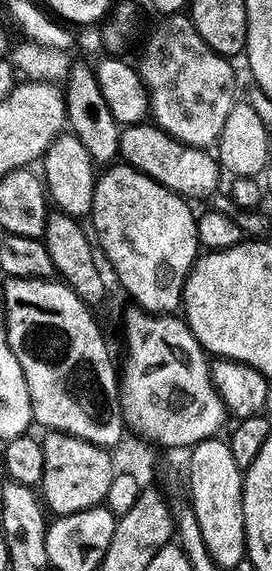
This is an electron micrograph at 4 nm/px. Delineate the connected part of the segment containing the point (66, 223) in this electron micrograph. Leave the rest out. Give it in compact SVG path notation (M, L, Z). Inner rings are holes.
M59 211L49 212L46 244L55 272L81 296L91 308L104 307L118 318L129 304L128 292L122 287L118 275L110 267L102 267L96 259L95 246L91 245L79 220ZM60 274L62 275L60 275Z

